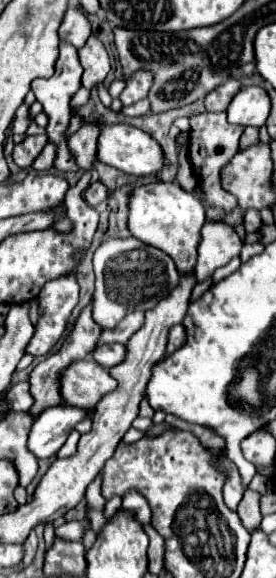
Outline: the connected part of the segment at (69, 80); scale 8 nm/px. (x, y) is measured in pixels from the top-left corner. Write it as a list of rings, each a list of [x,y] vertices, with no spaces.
[[[61,42],[59,44],[59,60],[55,64],[55,74],[47,80],[35,80],[31,82],[31,90],[35,92],[37,100],[43,104],[43,112],[49,116],[49,126],[47,126],[47,134],[49,140],[57,144],[57,158],[55,158],[55,168],[61,172],[69,172],[69,170],[79,170],[75,166],[75,160],[71,158],[69,150],[67,150],[67,140],[65,140],[65,130],[69,126],[69,118],[71,118],[71,98],[75,96],[75,92],[81,88],[81,74],[83,68],[79,64],[77,58],[77,50],[71,44]]]

